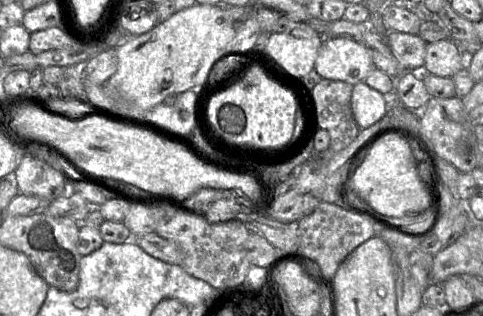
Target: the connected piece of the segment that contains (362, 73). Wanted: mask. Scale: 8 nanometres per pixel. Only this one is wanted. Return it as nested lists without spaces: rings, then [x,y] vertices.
[[[345,37],[324,39],[314,66],[321,78],[351,85],[364,81],[372,68],[368,48]]]

